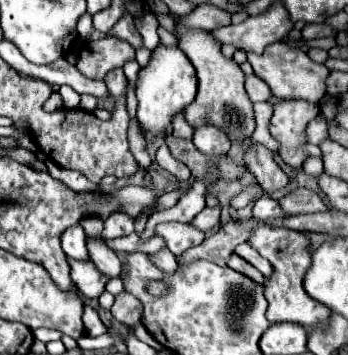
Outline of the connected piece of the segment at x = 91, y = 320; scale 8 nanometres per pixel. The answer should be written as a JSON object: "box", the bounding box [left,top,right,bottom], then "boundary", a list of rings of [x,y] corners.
{"box":[82,305,106,337],"boundary":[[[86,305],[86,307],[84,307],[82,319],[84,319],[84,327],[86,327],[88,335],[96,337],[96,335],[106,333],[106,325],[100,321],[100,317],[98,317],[98,313],[96,313],[96,309],[94,309],[92,305]]]}

